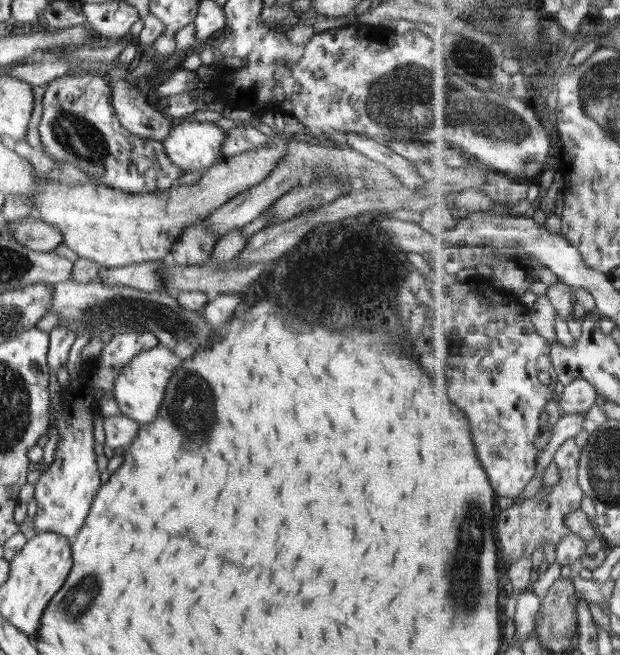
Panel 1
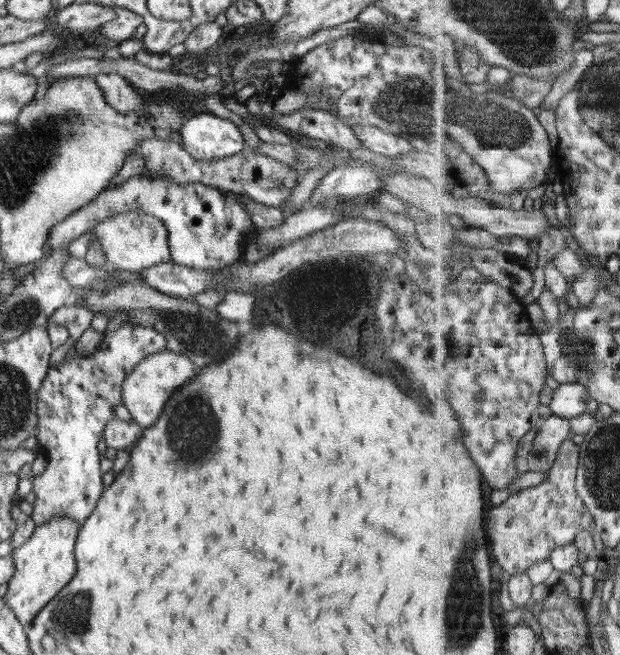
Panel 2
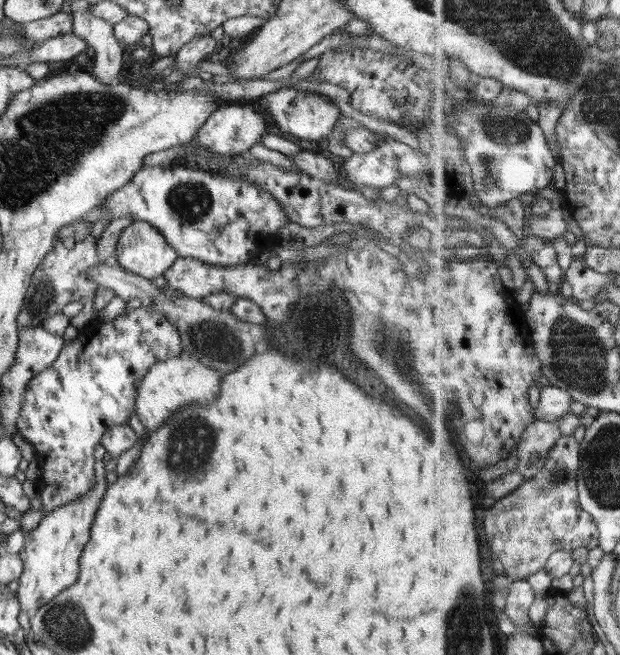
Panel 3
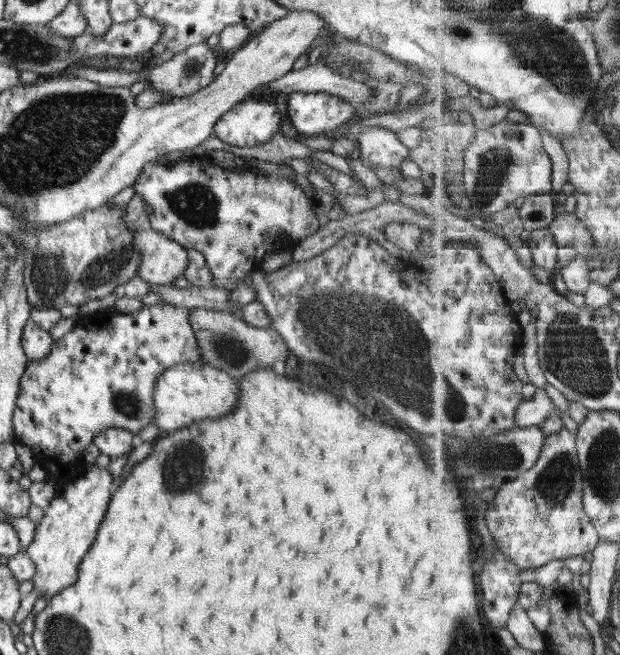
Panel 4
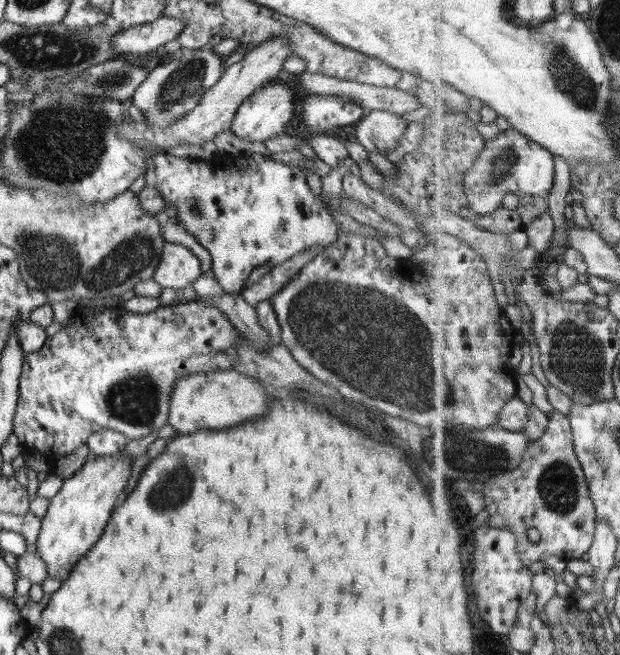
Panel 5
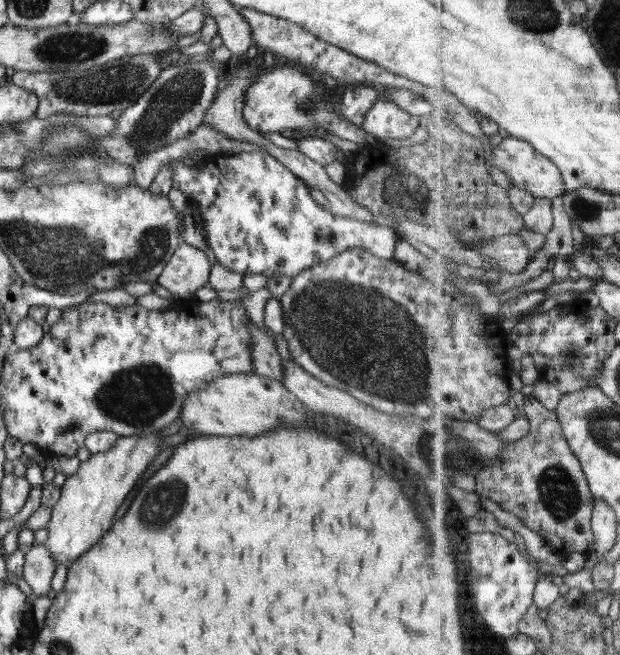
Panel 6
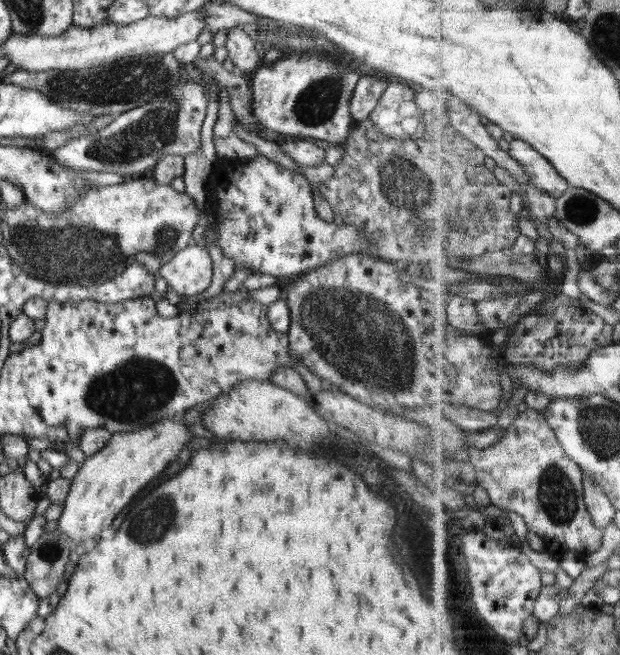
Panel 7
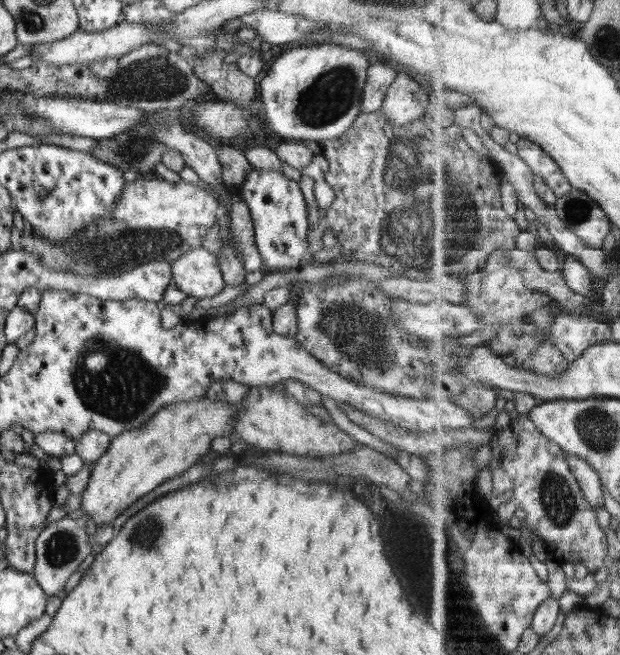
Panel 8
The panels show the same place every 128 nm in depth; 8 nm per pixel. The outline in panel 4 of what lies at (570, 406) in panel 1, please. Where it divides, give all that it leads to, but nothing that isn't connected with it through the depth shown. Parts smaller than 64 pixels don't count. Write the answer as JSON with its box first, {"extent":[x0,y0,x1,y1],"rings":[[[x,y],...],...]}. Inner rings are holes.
{"extent":[518,388,556,426],"rings":[[[540,388],[535,395],[526,399],[520,409],[518,409],[519,426],[543,425],[550,417],[556,413],[556,404],[550,398],[548,390]]]}

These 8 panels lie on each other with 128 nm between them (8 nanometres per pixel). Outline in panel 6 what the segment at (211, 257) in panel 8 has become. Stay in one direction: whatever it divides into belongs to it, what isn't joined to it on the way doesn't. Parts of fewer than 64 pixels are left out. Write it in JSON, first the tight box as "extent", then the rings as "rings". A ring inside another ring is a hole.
{"extent":[157,242,208,299],"rings":[[[182,242],[162,269],[157,282],[167,288],[174,299],[193,297],[196,290],[208,283],[208,260],[208,256],[202,250]]]}

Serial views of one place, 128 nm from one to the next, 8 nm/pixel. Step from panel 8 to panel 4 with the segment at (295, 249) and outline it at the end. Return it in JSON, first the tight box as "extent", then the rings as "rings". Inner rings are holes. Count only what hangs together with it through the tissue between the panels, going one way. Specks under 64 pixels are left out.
{"extent":[133,157,322,291],"rings":[[[163,157],[148,162],[133,186],[150,207],[151,228],[186,250],[200,251],[213,274],[214,285],[229,291],[259,268],[265,256],[294,249],[299,241],[314,234],[322,225],[312,211],[312,201],[292,178],[268,175],[257,167],[222,168],[208,157],[178,162]]]}

